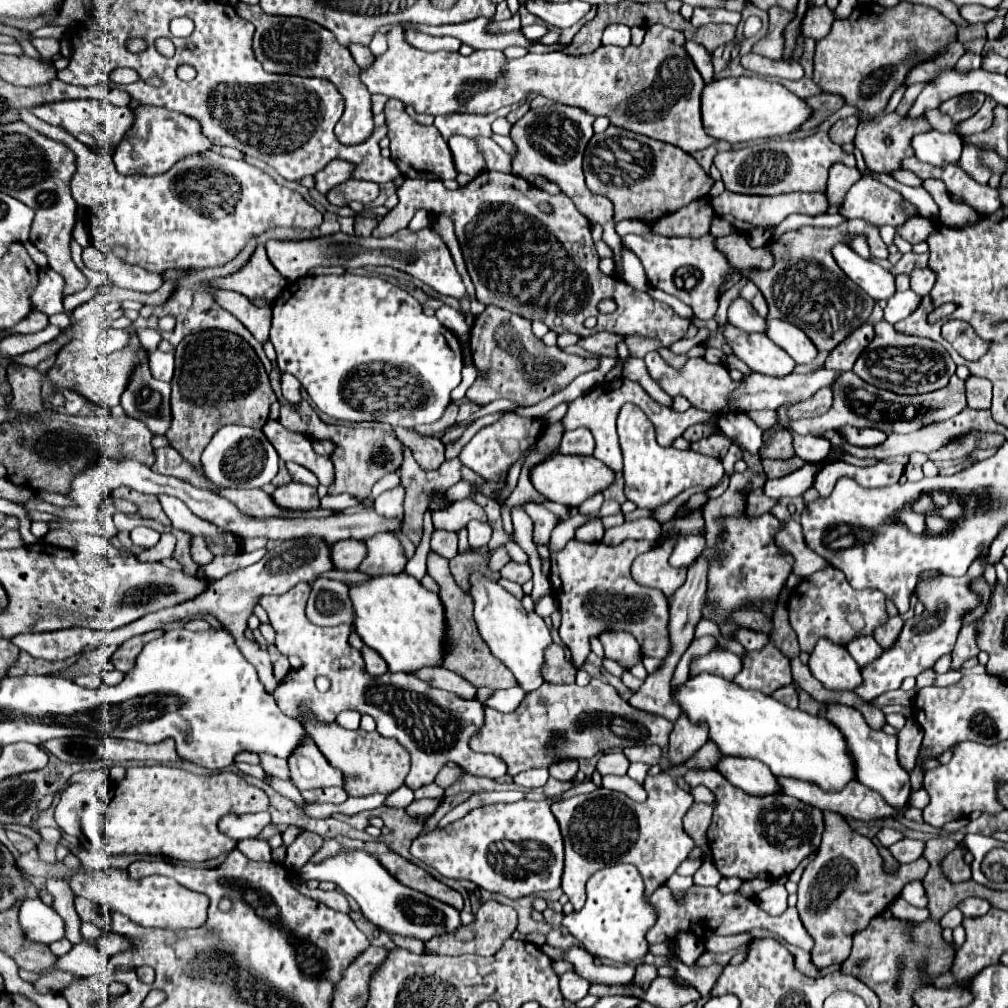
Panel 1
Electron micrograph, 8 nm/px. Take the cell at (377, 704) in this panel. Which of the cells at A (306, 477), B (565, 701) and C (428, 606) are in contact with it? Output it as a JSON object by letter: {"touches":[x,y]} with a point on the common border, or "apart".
{"A":"apart","B":{"touches":[485,753]},"C":{"touches":[400,671]}}

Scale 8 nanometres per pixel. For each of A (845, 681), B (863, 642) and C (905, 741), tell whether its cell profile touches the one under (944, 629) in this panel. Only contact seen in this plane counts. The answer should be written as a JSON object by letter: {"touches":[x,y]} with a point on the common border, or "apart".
{"A":{"touches":[861,679]},"B":{"touches":[873,660]},"C":"apart"}

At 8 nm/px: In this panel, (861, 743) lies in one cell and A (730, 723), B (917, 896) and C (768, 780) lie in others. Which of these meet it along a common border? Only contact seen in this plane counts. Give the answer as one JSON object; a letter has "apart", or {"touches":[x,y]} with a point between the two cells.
{"A":{"touches":[845,744]},"B":"apart","C":"apart"}

